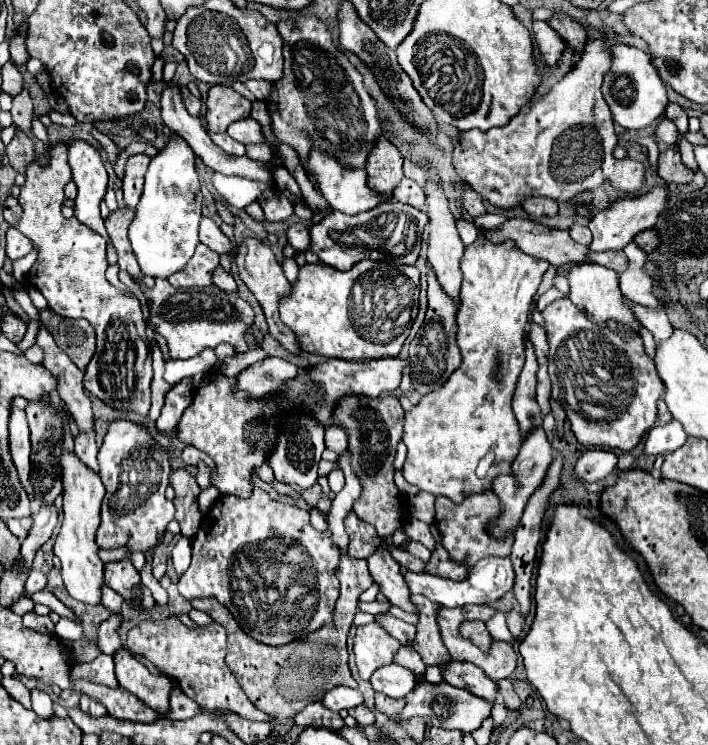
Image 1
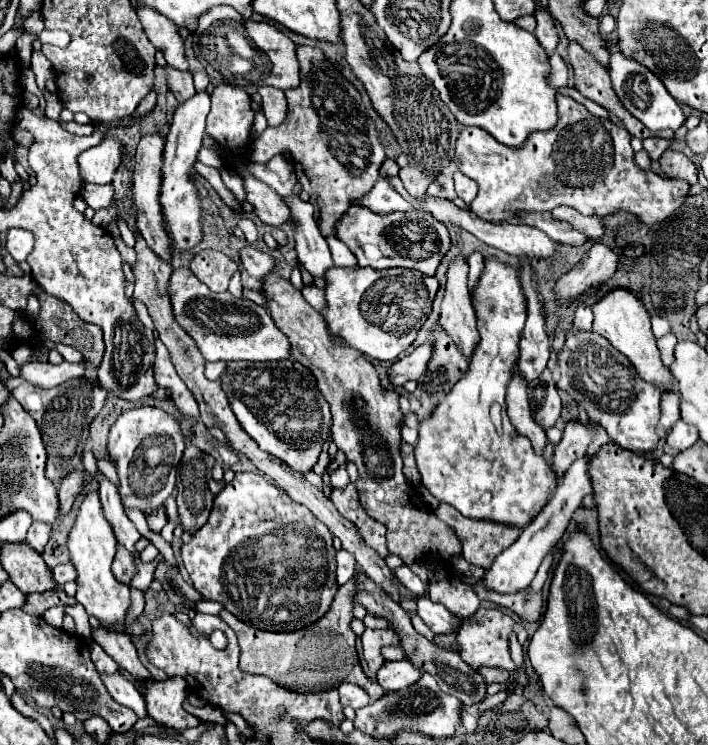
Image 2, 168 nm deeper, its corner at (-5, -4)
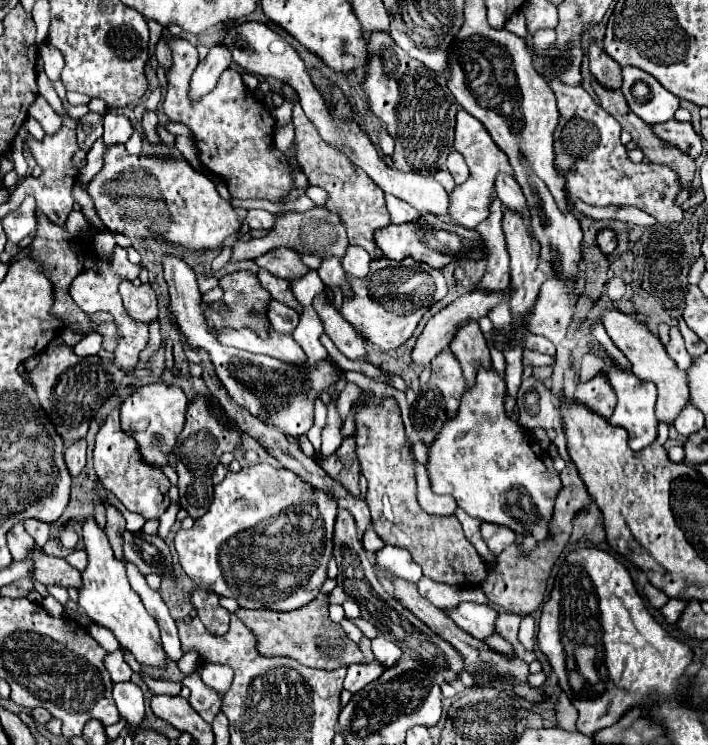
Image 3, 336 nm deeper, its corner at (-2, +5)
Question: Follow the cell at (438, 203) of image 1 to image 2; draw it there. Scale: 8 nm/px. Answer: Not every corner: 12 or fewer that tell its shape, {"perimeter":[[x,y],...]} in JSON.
{"perimeter":[[468,262],[448,264],[440,326],[462,354],[478,342]]}

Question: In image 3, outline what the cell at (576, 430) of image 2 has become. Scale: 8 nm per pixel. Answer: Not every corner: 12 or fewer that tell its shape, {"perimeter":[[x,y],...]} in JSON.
{"perimeter":[[605,373],[579,383],[573,399],[611,417],[617,395]]}

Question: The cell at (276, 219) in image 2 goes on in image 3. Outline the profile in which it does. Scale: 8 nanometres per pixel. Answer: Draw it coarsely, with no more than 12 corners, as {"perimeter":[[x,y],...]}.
{"perimeter":[[169,39],[163,113],[235,199],[281,201],[295,143],[233,67],[191,103],[197,48]]}

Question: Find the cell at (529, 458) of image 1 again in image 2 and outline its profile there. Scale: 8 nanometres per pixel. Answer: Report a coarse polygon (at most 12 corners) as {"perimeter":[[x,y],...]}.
{"perimeter":[[514,368],[508,384],[508,416],[530,438],[538,456],[550,444],[546,430],[532,416],[526,384]]}

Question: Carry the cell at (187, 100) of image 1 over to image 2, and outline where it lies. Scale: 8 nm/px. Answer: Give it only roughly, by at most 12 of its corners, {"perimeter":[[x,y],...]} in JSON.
{"perimeter":[[168,68],[168,88],[178,102],[196,94],[192,74]]}

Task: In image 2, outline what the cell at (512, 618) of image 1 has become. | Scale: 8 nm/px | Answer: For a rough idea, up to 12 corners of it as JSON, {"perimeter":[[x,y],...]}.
{"perimeter":[[482,580],[474,586],[480,600],[507,607],[527,622],[542,616],[542,596],[524,600],[520,594],[486,590]]}

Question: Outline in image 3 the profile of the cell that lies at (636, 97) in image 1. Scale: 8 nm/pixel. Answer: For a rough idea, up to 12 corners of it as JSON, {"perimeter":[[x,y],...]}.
{"perimeter":[[637,67],[621,93],[645,123],[669,121],[679,97]]}

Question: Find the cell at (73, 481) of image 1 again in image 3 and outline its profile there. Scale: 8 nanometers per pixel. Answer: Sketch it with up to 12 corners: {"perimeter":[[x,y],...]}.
{"perimeter":[[83,525],[81,611],[141,665],[165,669],[159,627],[105,531]]}

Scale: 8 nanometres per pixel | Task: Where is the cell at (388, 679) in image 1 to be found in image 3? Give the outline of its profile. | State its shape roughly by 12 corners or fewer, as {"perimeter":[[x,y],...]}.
{"perimeter":[[383,635],[373,639],[373,653],[379,663],[391,667],[399,647]]}

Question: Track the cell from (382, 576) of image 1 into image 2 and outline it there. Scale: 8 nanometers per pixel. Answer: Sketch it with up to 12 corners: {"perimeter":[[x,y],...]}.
{"perimeter":[[398,584],[402,598],[416,600],[416,614],[436,632],[452,632],[462,624],[442,604]]}

